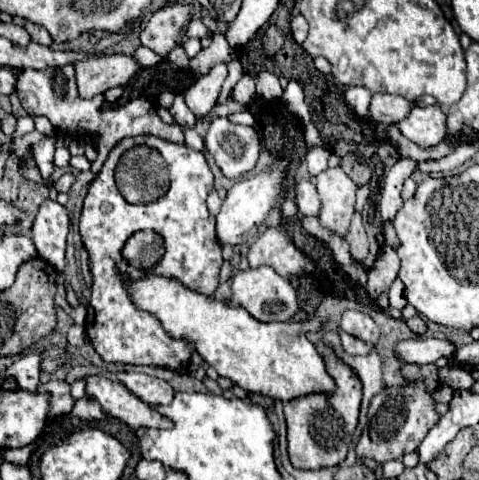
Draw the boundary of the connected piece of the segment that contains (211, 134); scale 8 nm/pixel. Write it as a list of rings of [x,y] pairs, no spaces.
[[[218,117],[210,125],[204,141],[226,177],[238,179],[254,169],[260,153],[260,137],[254,127],[238,125],[226,117]]]

